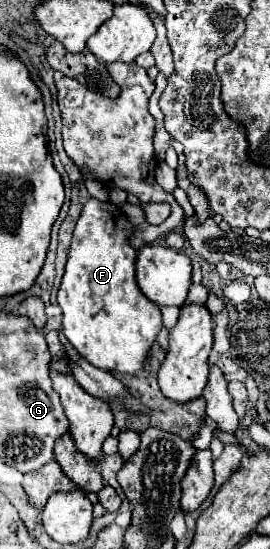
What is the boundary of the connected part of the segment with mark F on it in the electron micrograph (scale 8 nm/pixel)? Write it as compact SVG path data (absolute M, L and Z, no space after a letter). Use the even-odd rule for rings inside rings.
M87 201L73 231L63 281L57 293L57 303L63 311L63 335L79 351L83 359L87 359L91 365L103 371L139 371L139 367L143 367L143 363L147 361L149 349L155 343L159 329L163 327L159 307L141 293L135 279L137 249L129 245L133 229L135 227L127 221L125 213L117 205L103 201Z

